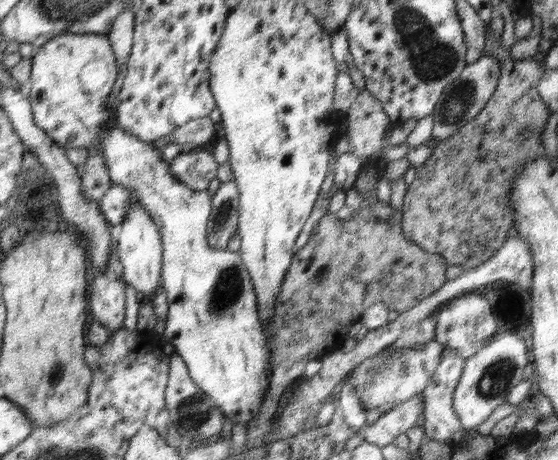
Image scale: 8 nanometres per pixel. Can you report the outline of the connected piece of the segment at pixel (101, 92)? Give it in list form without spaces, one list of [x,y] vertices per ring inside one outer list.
[[[105,34],[57,35],[34,50],[32,58],[29,97],[36,125],[65,150],[69,147],[85,147],[89,150],[93,145],[99,145],[109,180],[137,195],[143,209],[147,210],[159,228],[162,241],[160,290],[167,294],[169,303],[165,330],[161,337],[173,344],[188,369],[189,377],[204,394],[215,401],[215,406],[221,410],[225,419],[231,420],[233,424],[251,422],[259,413],[270,386],[265,373],[268,352],[266,336],[259,322],[259,309],[251,278],[241,261],[240,252],[232,252],[228,248],[210,248],[206,227],[211,217],[211,193],[208,189],[192,190],[177,180],[168,170],[168,163],[161,160],[161,152],[152,142],[139,140],[137,136],[121,130],[117,120],[109,118],[111,105],[107,98],[115,84],[118,64]]]

